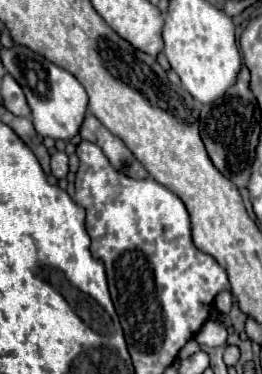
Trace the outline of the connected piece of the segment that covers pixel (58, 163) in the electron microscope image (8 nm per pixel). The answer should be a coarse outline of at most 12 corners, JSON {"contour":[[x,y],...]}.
{"contour":[[64,152],[52,156],[52,176],[58,180],[68,174],[68,156]]}

